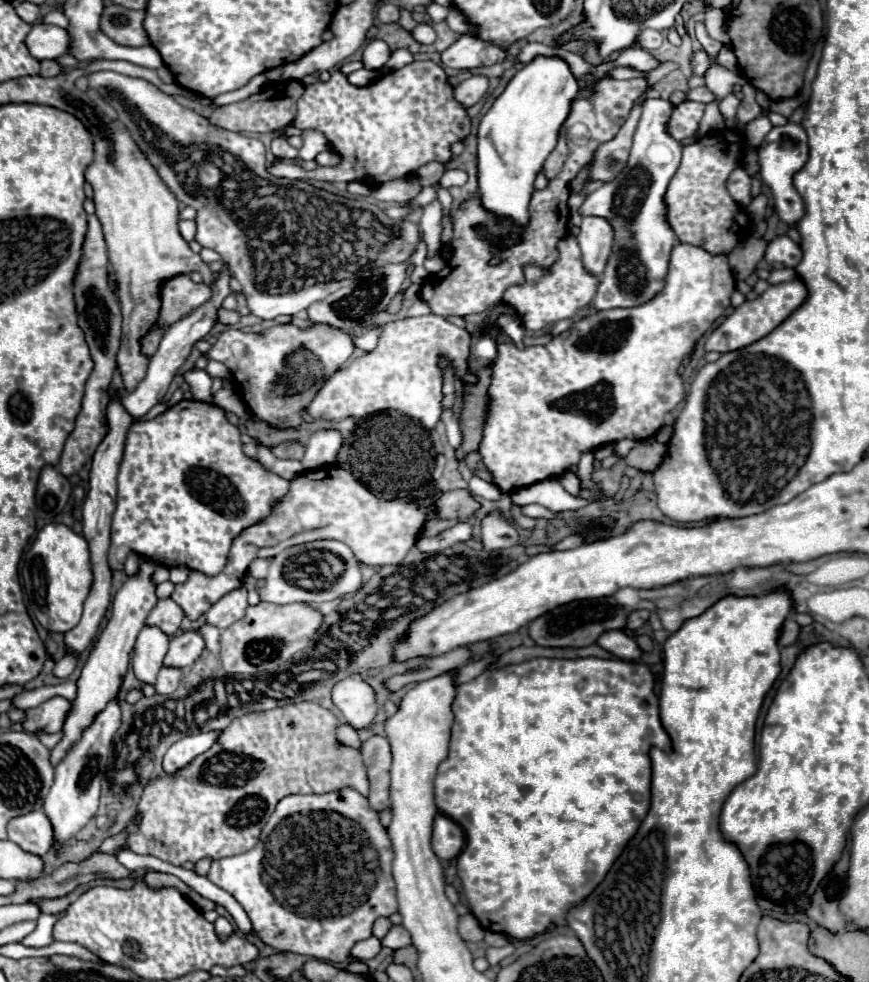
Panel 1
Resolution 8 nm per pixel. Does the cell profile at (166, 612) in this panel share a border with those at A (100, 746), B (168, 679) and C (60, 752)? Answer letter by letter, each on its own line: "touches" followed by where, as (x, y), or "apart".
A: apart
B: apart
C: touches (149, 612)

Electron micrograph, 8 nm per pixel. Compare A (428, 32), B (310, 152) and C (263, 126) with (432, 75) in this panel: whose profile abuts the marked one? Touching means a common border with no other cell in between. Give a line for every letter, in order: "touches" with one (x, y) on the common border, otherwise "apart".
A: apart
B: touches (322, 133)
C: touches (296, 105)

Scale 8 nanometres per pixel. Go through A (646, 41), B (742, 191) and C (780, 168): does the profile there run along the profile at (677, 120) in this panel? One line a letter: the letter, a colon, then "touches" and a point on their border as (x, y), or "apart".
A: apart
B: apart
C: apart

